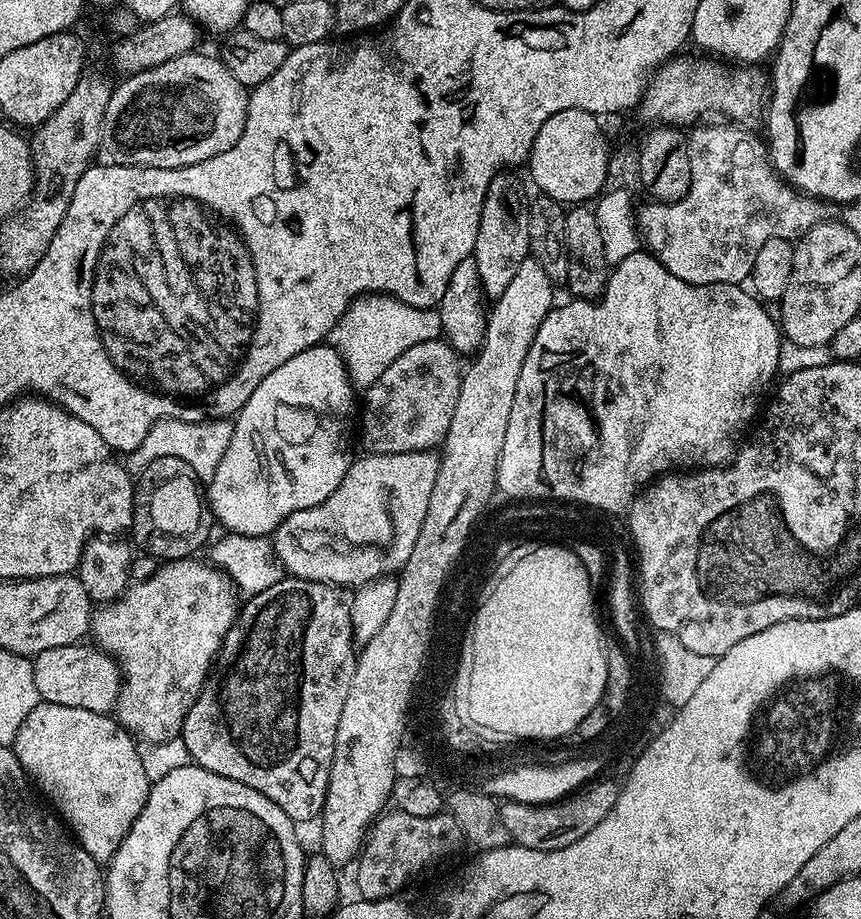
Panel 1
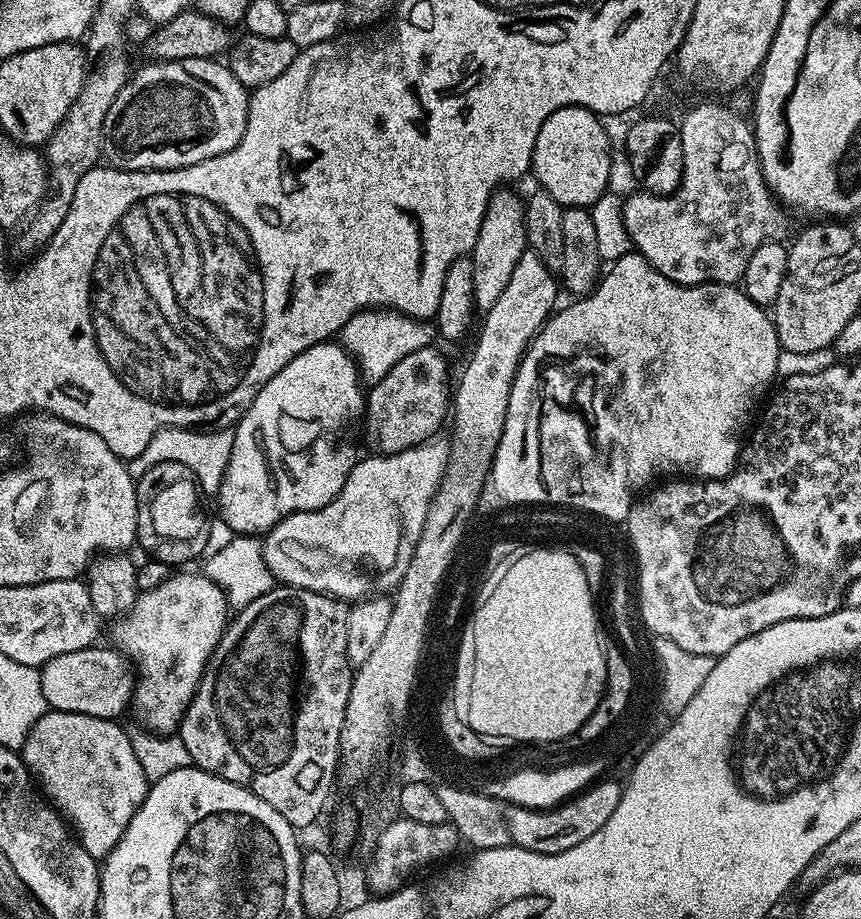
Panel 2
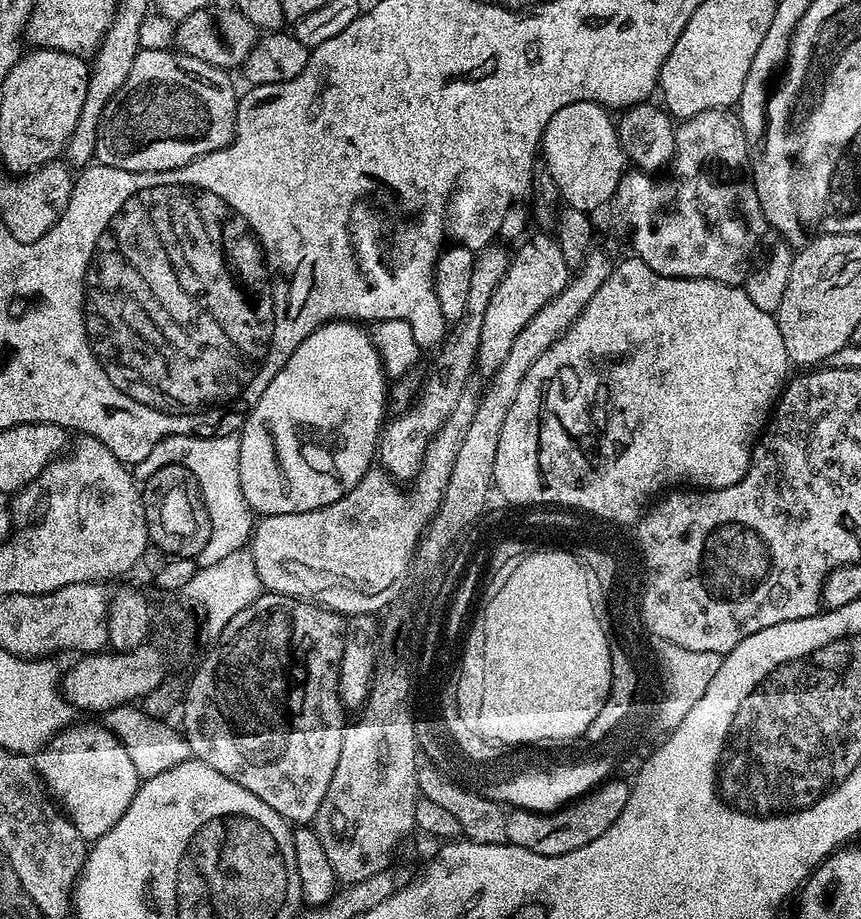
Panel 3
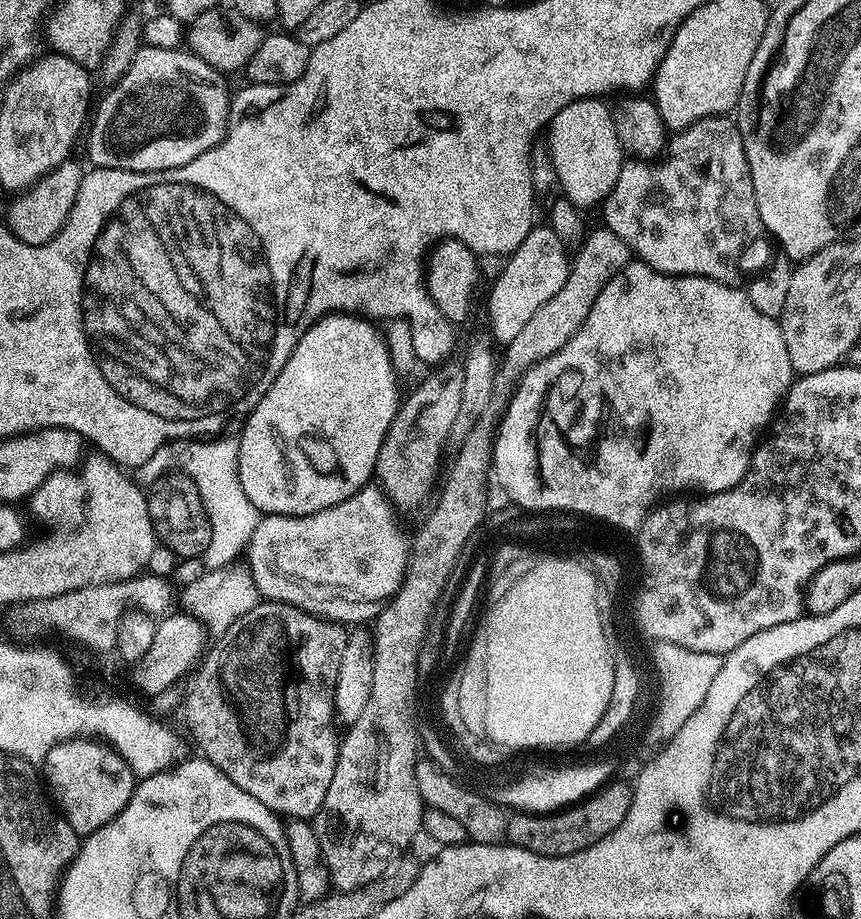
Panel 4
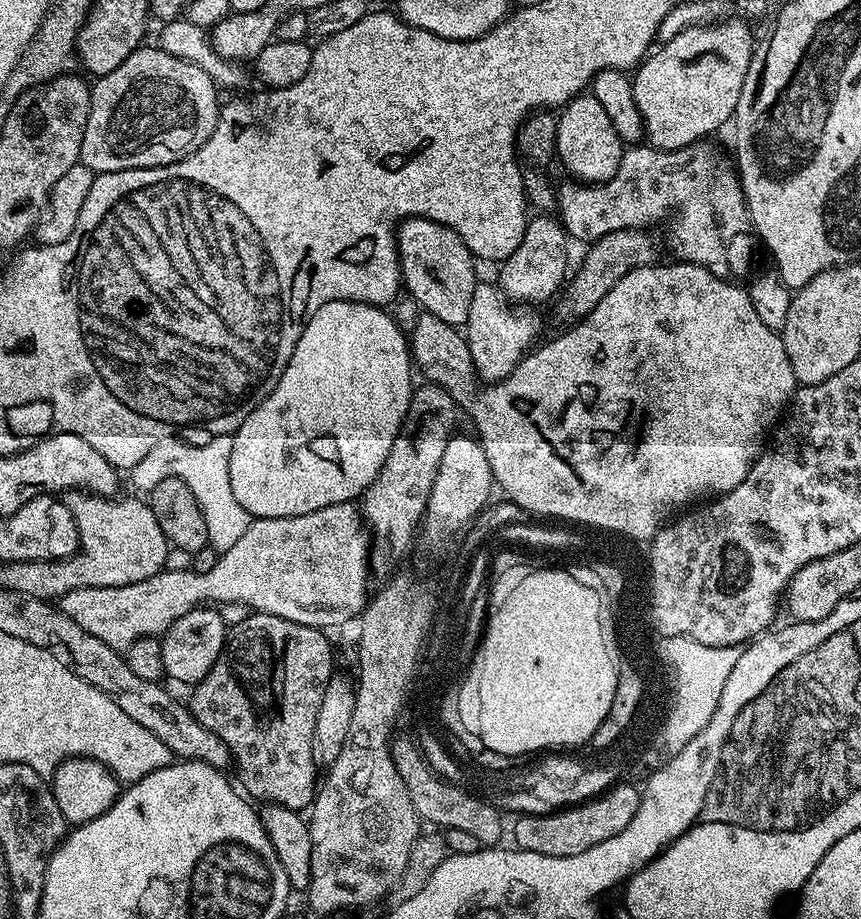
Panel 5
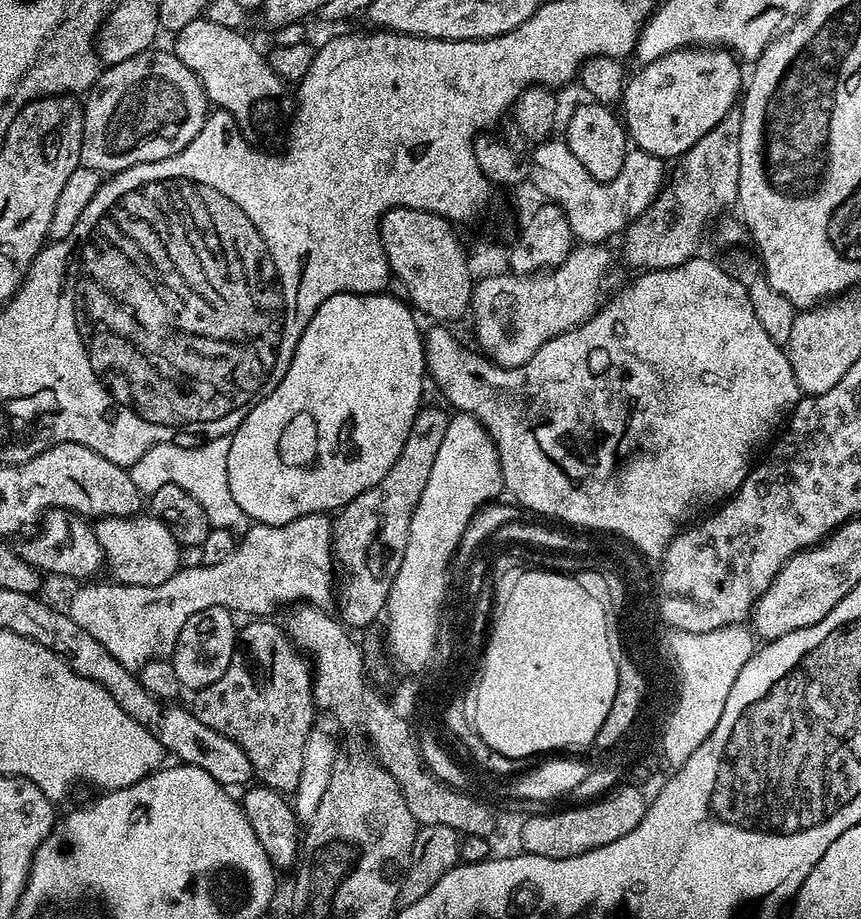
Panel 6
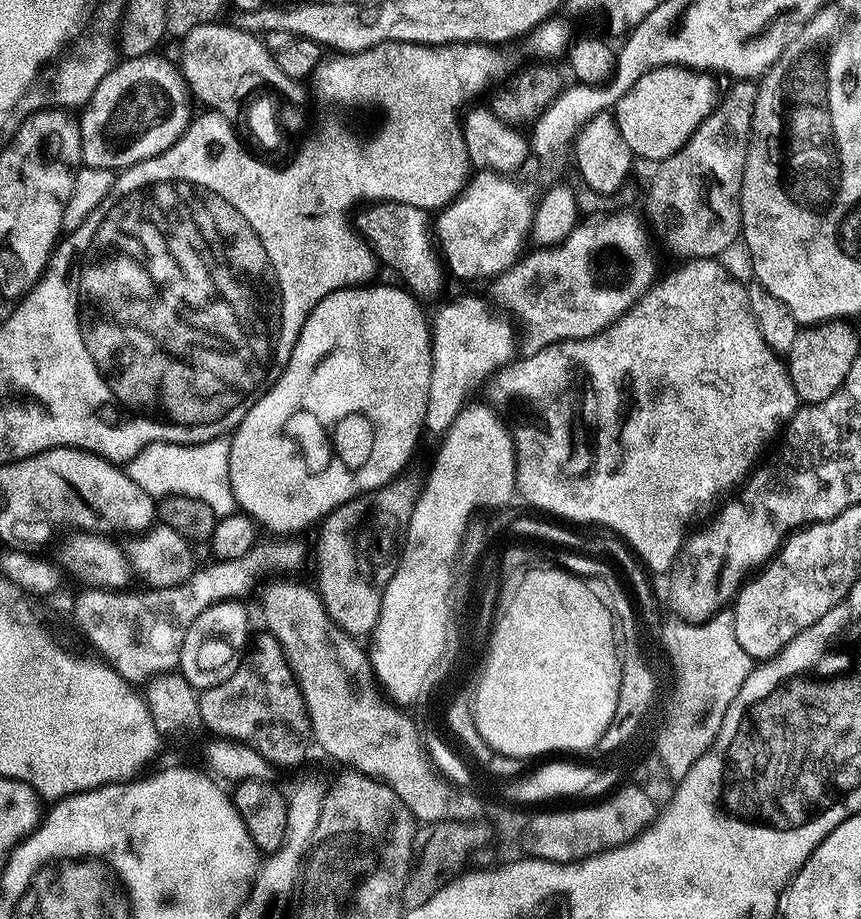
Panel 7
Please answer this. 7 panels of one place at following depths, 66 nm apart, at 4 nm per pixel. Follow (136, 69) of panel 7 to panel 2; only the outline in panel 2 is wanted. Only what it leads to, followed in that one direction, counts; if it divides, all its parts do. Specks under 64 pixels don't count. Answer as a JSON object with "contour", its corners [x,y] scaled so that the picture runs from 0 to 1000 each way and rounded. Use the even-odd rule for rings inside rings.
{"contour":[[[231,61],[230,63],[216,63],[215,65],[172,67],[168,74],[163,74],[159,78],[157,75],[157,77],[150,82],[146,94],[142,94],[137,107],[132,107],[132,115],[128,115],[128,120],[123,124],[121,151],[118,153],[120,173],[124,175],[129,182],[145,187],[170,187],[173,185],[193,187],[196,183],[218,183],[221,180],[235,176],[239,172],[249,172],[253,168],[262,168],[267,163],[272,163],[272,159],[276,159],[276,155],[286,141],[289,103],[289,97],[285,96],[281,89],[276,89],[276,85],[272,85],[272,81],[266,76],[264,69],[257,67],[251,63]]]}

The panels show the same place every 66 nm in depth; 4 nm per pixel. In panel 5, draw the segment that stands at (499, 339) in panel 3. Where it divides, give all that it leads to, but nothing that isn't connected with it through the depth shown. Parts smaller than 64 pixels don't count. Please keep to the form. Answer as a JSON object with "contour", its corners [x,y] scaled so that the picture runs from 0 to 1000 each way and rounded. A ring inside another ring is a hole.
{"contour":[[[619,234],[611,246],[611,255],[606,255],[606,263],[602,263],[602,272],[597,272],[597,276],[592,276],[580,288],[581,317],[591,328],[603,329],[609,333],[623,333],[626,326],[634,326],[641,321],[645,323],[662,296],[660,266],[662,267],[662,258],[655,251],[654,243],[645,234]]]}

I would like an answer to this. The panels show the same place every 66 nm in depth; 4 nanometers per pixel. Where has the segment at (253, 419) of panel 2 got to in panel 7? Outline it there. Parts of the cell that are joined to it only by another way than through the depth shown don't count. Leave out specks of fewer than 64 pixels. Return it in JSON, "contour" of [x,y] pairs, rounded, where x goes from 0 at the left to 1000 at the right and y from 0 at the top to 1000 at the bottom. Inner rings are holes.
{"contour":[[[437,309],[431,311],[419,311],[416,313],[398,313],[397,316],[388,316],[383,320],[379,320],[379,324],[374,324],[374,329],[369,329],[369,333],[365,333],[362,341],[355,346],[355,350],[351,355],[348,366],[344,370],[341,381],[337,385],[337,394],[330,396],[330,405],[323,411],[323,416],[318,416],[318,420],[309,429],[304,429],[304,433],[300,433],[300,437],[295,437],[295,442],[290,442],[290,446],[286,450],[286,455],[281,455],[281,459],[268,471],[267,478],[269,484],[267,485],[267,529],[269,530],[272,542],[280,558],[287,559],[297,567],[298,571],[303,576],[312,575],[316,581],[348,581],[352,575],[370,571],[372,567],[376,563],[382,561],[384,557],[393,551],[397,551],[402,546],[422,541],[424,538],[431,538],[437,532],[445,529],[445,527],[452,527],[454,522],[460,521],[470,513],[469,509],[474,505],[474,499],[483,490],[483,482],[488,479],[488,470],[494,469],[492,456],[495,455],[495,437],[497,436],[497,430],[499,429],[499,407],[502,406],[502,368],[499,365],[499,348],[492,339],[488,336],[489,328],[484,323],[480,322],[473,313],[468,311],[461,311],[461,313],[454,313],[451,309]]]}

